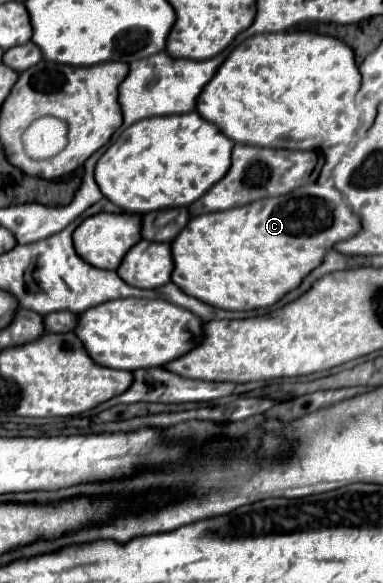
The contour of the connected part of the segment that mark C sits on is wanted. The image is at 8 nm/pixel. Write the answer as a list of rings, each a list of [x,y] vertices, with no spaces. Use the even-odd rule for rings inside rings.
[[[304,185],[282,197],[268,197],[244,207],[228,211],[204,213],[192,217],[188,227],[172,241],[174,271],[172,281],[190,297],[196,297],[216,309],[228,311],[252,311],[274,305],[282,295],[296,289],[302,279],[316,269],[326,251],[334,243],[350,239],[360,231],[358,215],[348,207],[344,195],[334,185]]]

